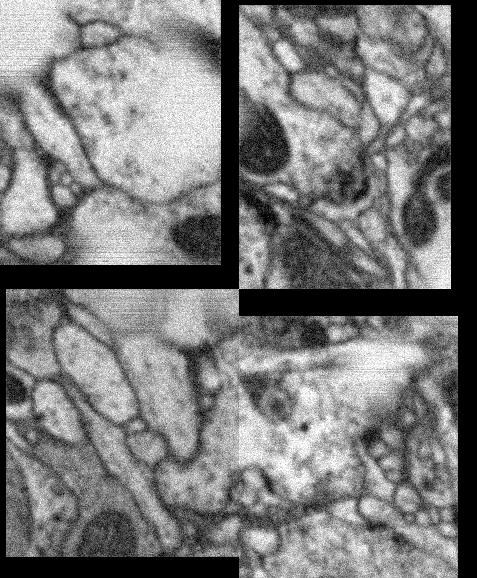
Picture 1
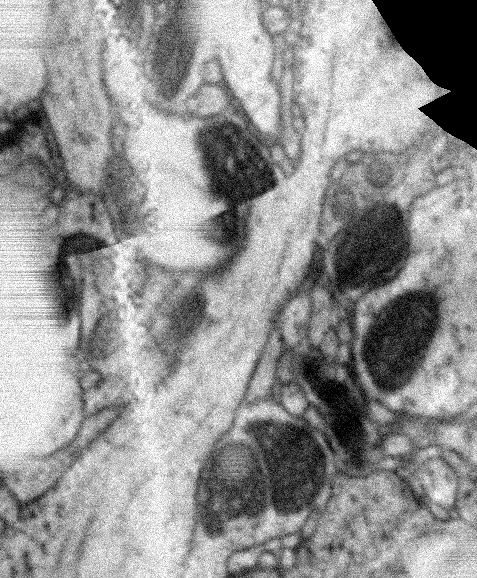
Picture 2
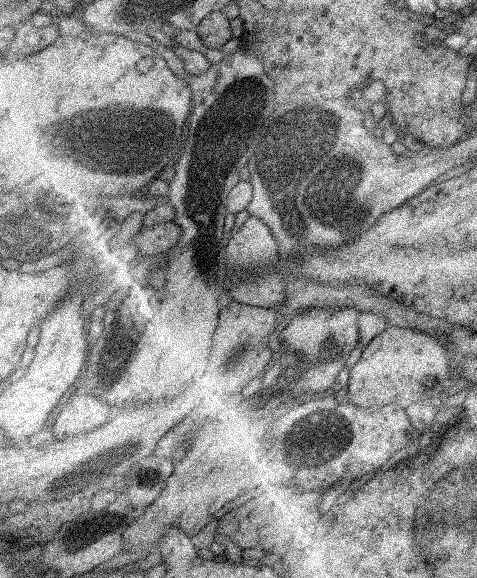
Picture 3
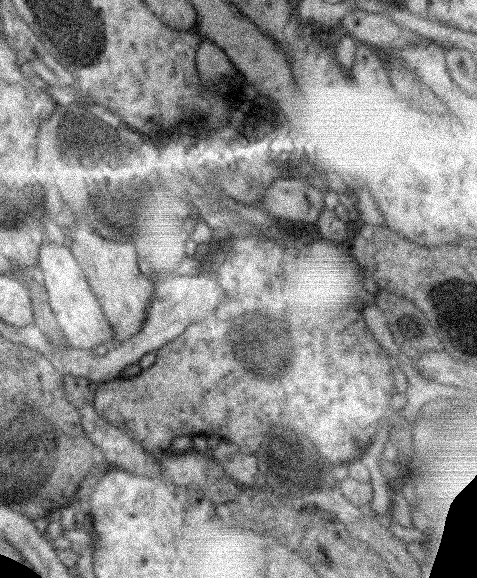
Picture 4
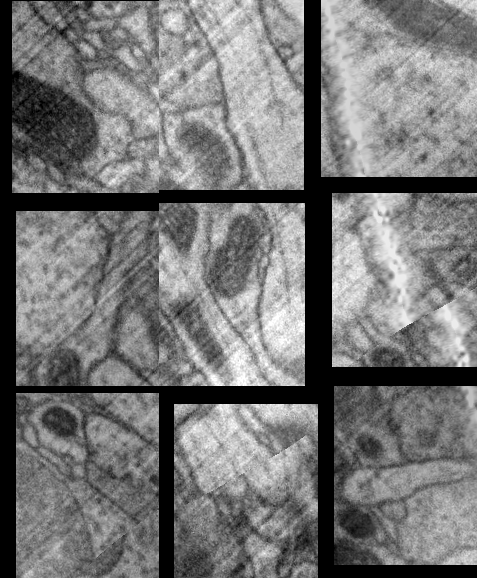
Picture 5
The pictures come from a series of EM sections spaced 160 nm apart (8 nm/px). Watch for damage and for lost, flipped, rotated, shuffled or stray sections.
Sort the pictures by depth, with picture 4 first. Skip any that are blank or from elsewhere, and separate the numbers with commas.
4, 1, 5, 3, 2

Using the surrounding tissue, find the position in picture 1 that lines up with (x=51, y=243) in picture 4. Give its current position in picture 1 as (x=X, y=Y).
(x=72, y=337)

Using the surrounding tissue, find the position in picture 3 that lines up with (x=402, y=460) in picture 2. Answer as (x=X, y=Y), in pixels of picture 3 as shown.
(x=226, y=66)

